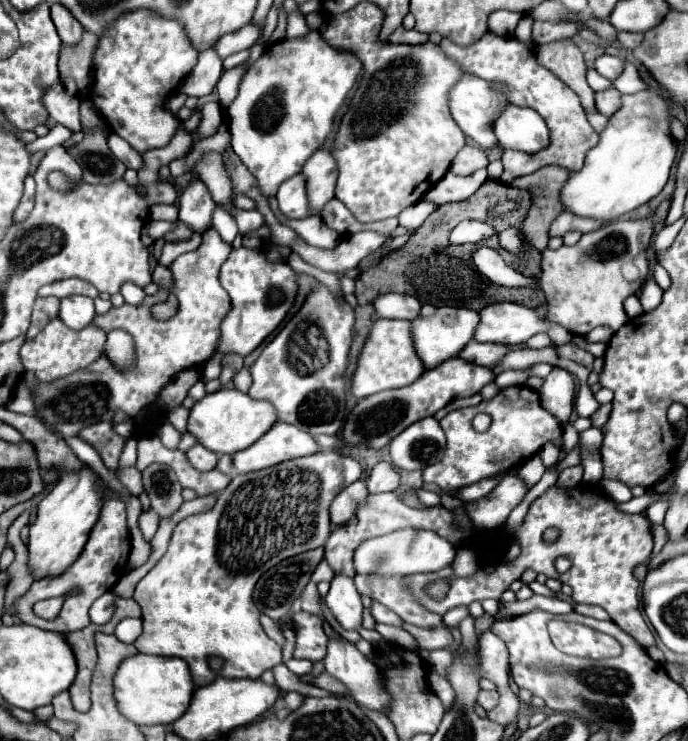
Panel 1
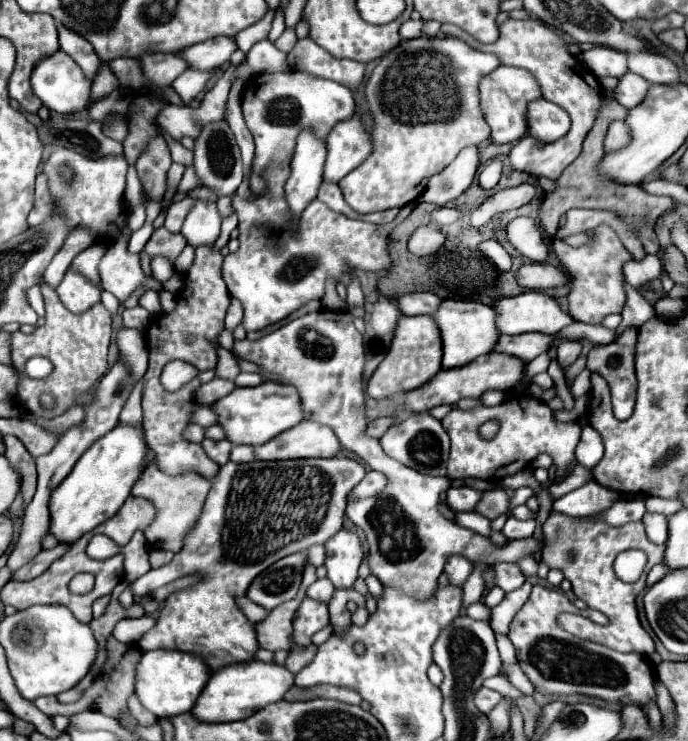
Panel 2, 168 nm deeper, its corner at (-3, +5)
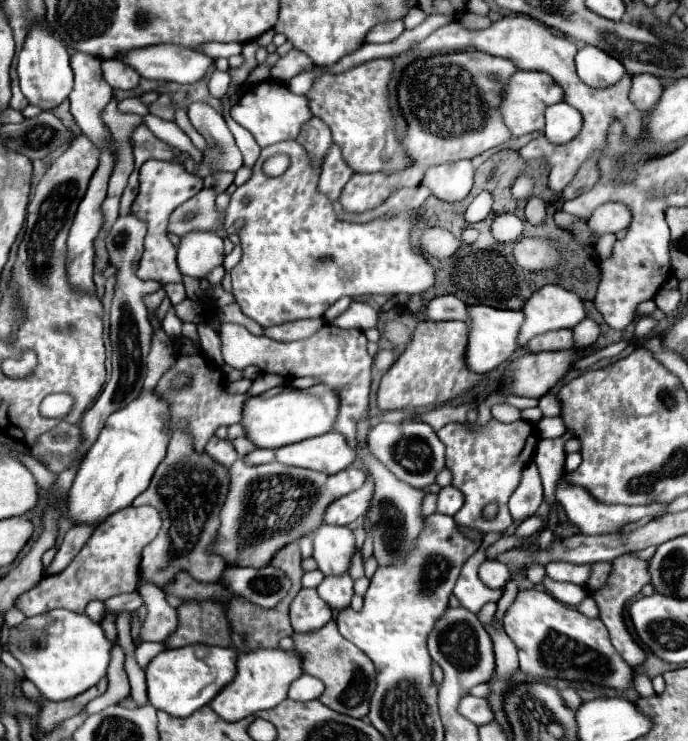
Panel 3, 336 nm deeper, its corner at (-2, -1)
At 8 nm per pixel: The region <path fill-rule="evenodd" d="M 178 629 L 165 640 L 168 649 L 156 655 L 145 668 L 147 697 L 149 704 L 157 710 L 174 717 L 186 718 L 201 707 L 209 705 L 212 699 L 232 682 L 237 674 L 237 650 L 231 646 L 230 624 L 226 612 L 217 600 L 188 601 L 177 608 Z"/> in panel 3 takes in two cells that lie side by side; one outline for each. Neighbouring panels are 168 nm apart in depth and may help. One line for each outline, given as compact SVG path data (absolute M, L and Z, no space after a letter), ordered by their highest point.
M217 600L188 601L177 608L178 629L165 640L170 649L203 643L230 647L230 624Z
M195 643L176 649L168 648L156 655L145 668L149 704L174 717L186 718L212 699L232 682L237 674L237 650Z

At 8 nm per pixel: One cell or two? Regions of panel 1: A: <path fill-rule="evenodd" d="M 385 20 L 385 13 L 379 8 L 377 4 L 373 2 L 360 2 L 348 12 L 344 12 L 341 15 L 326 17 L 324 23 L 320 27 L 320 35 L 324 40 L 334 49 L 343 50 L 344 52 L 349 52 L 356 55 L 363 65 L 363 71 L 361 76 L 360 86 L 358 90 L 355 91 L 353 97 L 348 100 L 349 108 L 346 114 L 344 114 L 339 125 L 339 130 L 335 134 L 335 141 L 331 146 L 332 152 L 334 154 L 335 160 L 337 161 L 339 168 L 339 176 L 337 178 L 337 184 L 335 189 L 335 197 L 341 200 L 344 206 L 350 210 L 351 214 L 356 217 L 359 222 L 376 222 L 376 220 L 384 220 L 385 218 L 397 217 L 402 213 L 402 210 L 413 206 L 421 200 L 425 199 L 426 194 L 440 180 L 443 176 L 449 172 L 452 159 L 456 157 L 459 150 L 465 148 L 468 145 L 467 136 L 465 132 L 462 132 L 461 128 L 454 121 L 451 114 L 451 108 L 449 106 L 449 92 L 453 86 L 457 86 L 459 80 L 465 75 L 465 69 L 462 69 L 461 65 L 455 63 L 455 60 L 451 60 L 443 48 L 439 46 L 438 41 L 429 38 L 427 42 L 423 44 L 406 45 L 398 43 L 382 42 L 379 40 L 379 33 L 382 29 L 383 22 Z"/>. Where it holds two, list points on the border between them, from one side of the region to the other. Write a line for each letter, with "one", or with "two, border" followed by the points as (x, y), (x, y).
A: one

